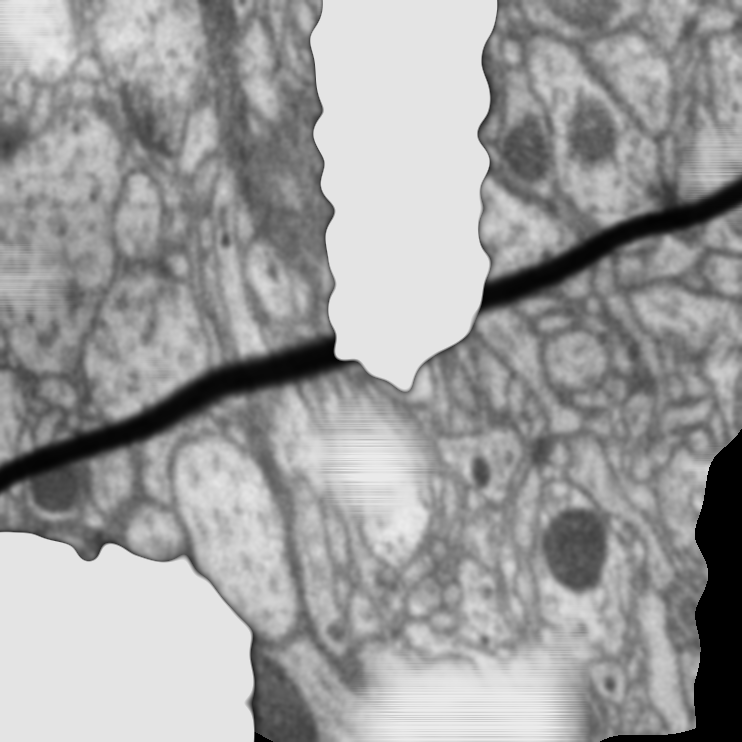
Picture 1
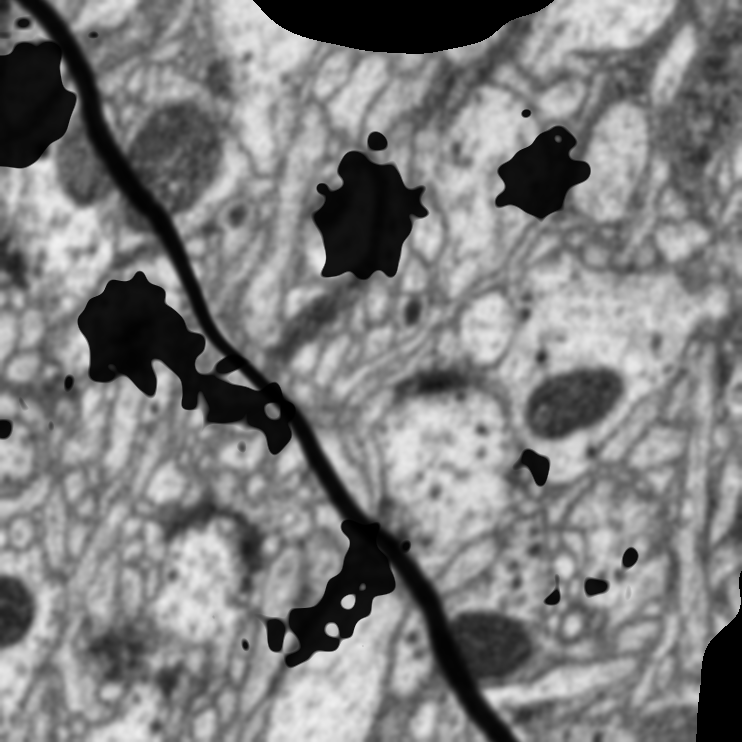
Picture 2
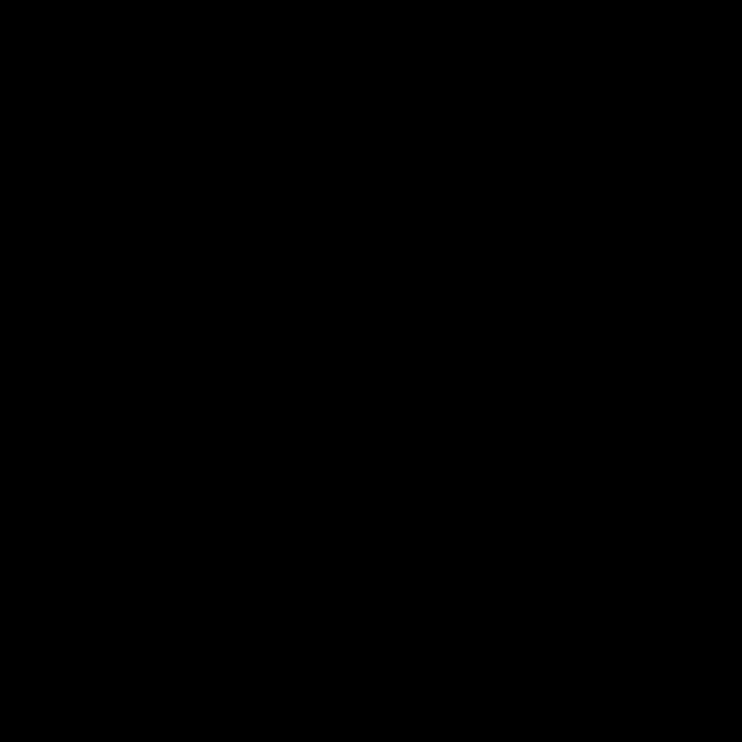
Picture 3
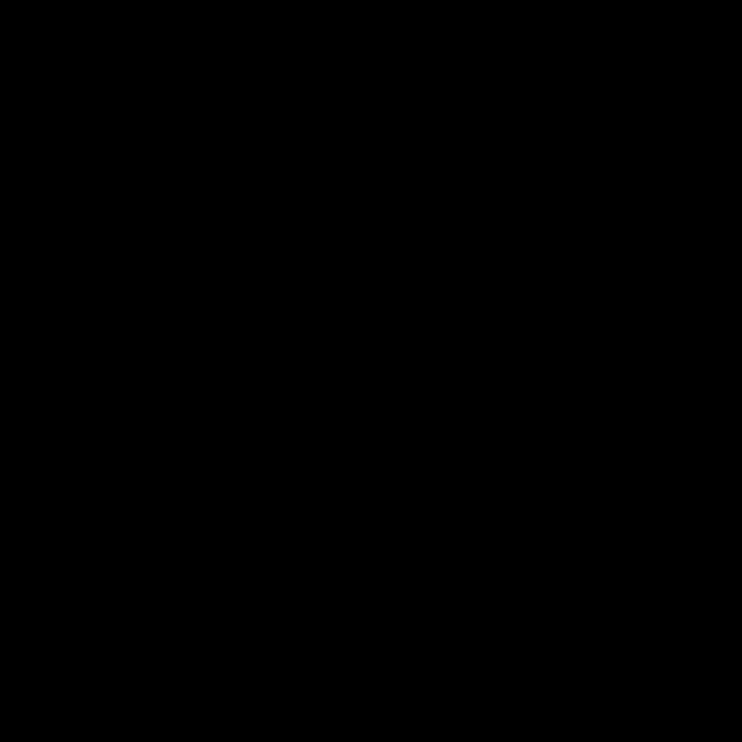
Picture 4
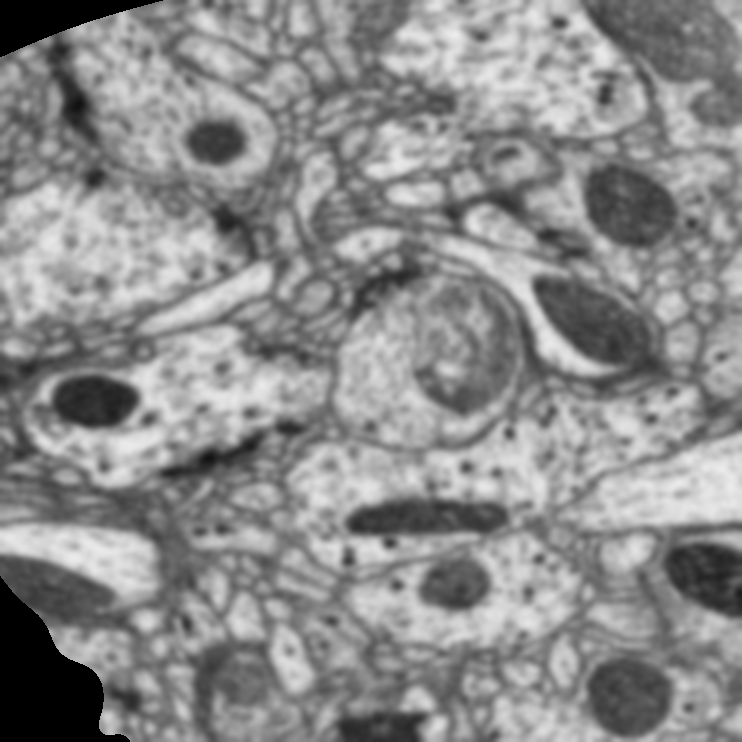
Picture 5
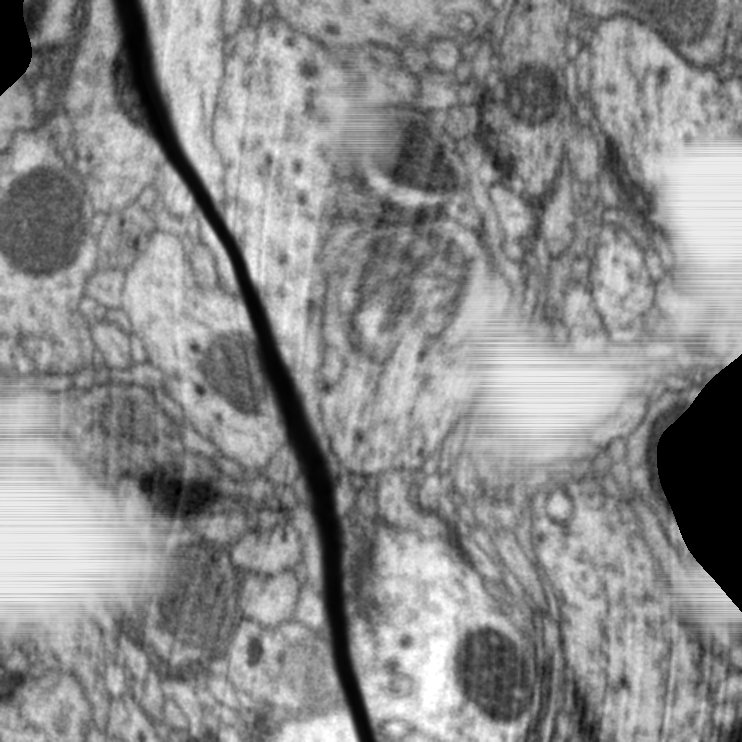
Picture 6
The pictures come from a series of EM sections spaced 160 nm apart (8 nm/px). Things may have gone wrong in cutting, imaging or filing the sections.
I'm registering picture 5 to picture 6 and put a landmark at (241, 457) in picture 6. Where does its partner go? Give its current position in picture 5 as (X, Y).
(367, 616)

